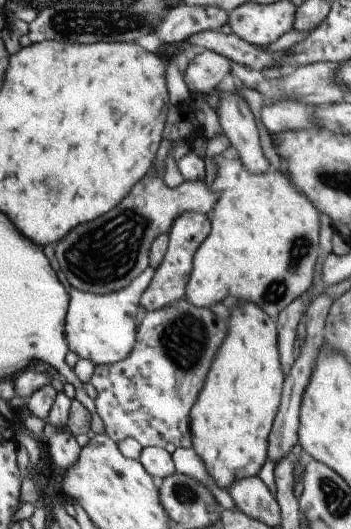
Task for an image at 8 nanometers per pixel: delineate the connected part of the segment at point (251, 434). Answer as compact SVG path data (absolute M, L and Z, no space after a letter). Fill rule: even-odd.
M240 302L229 311L224 342L189 412L191 447L202 460L206 474L222 490L228 490L230 482L256 476L264 464L268 433L284 382L275 321L248 302Z

